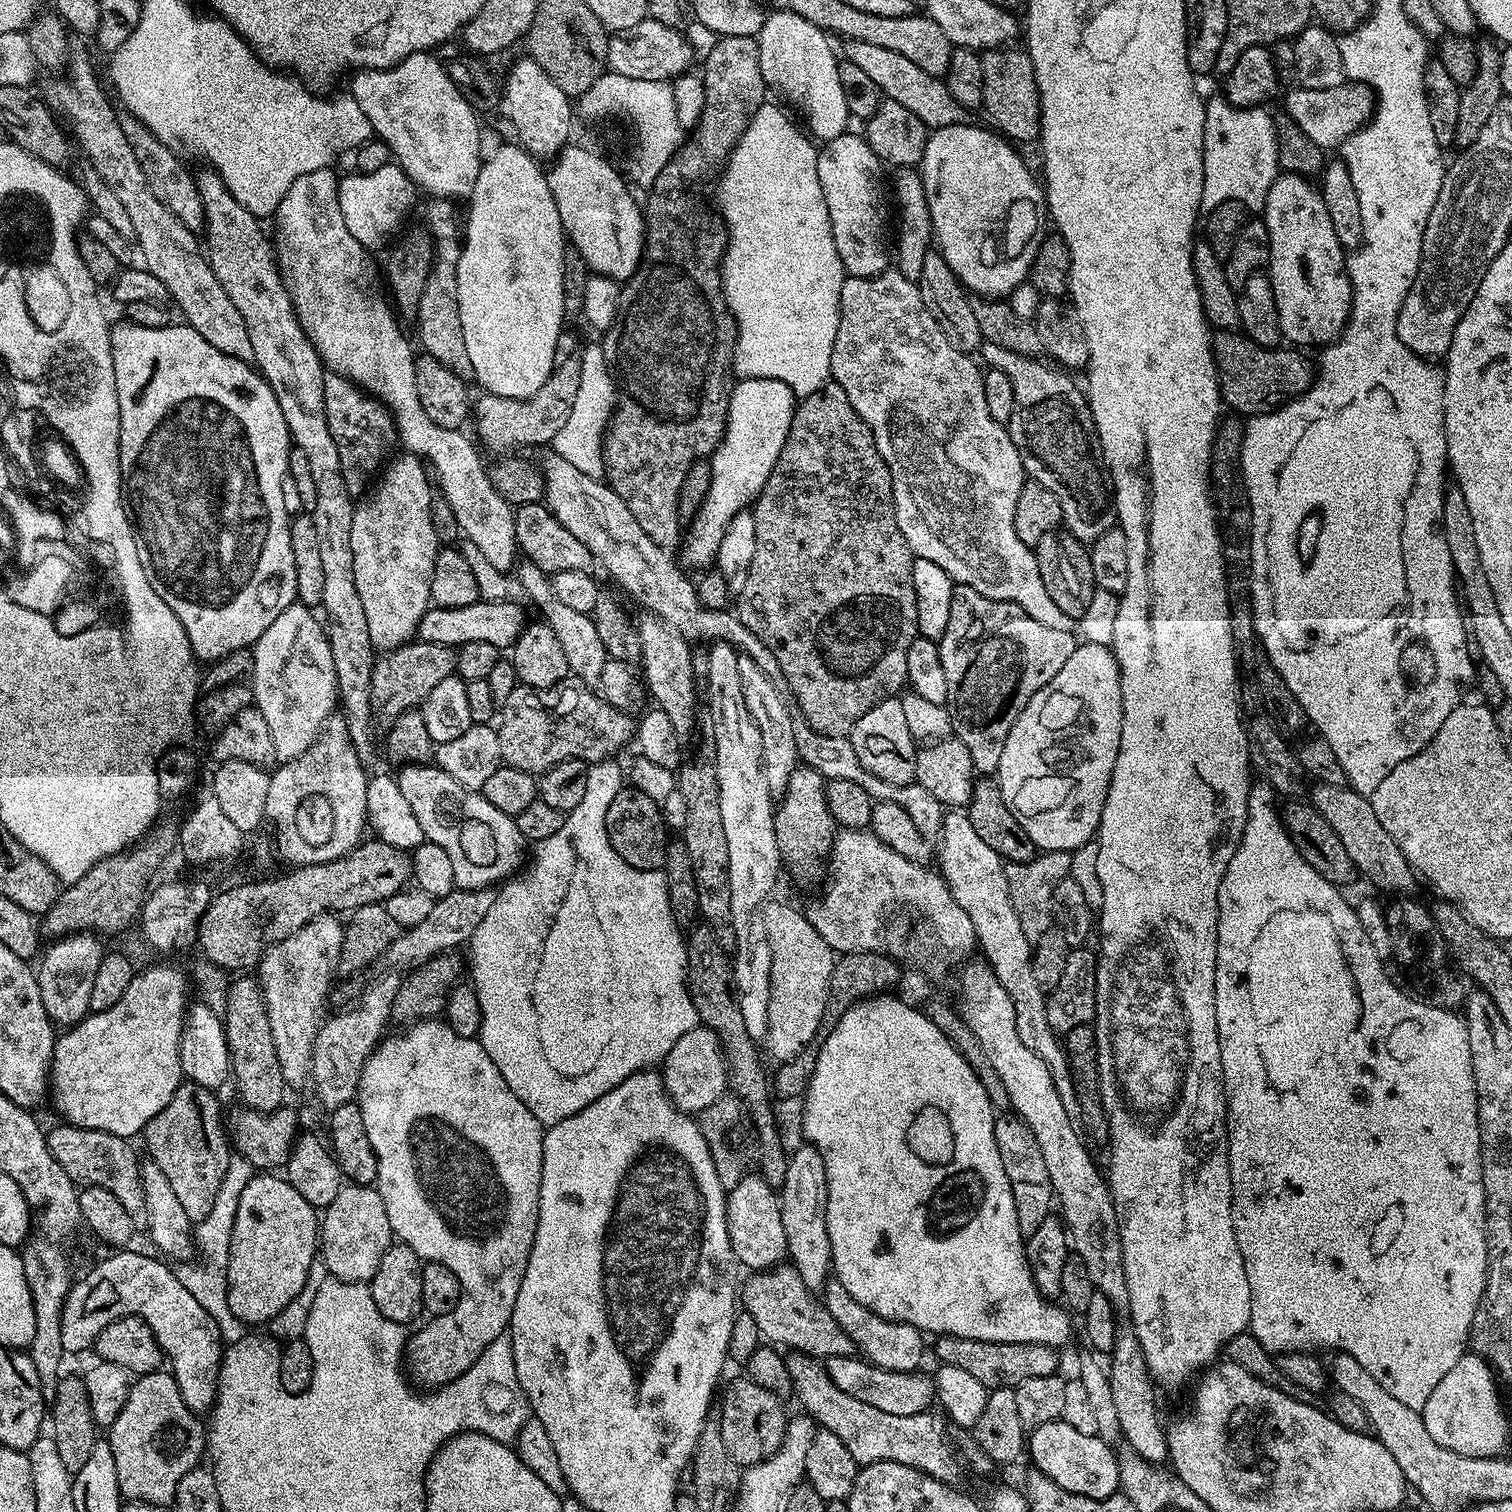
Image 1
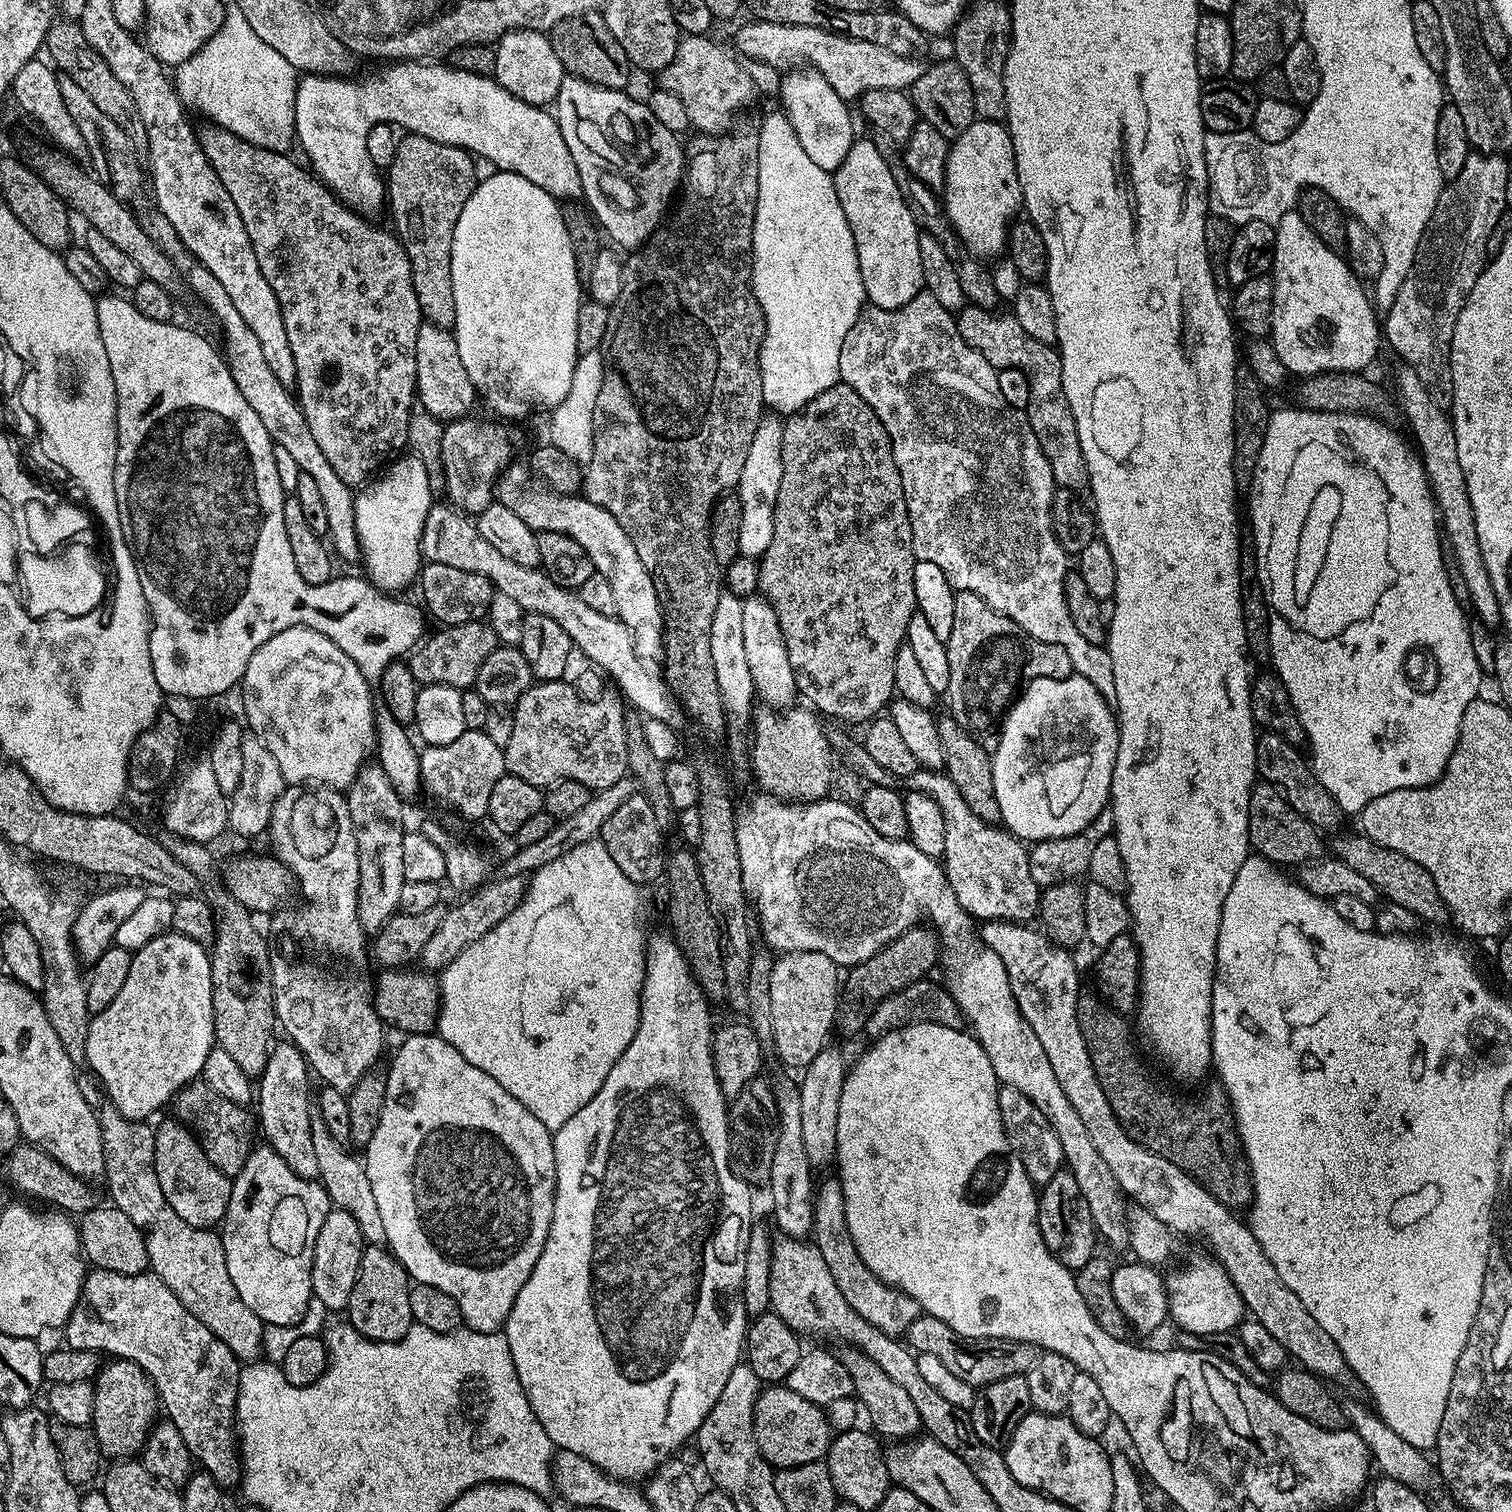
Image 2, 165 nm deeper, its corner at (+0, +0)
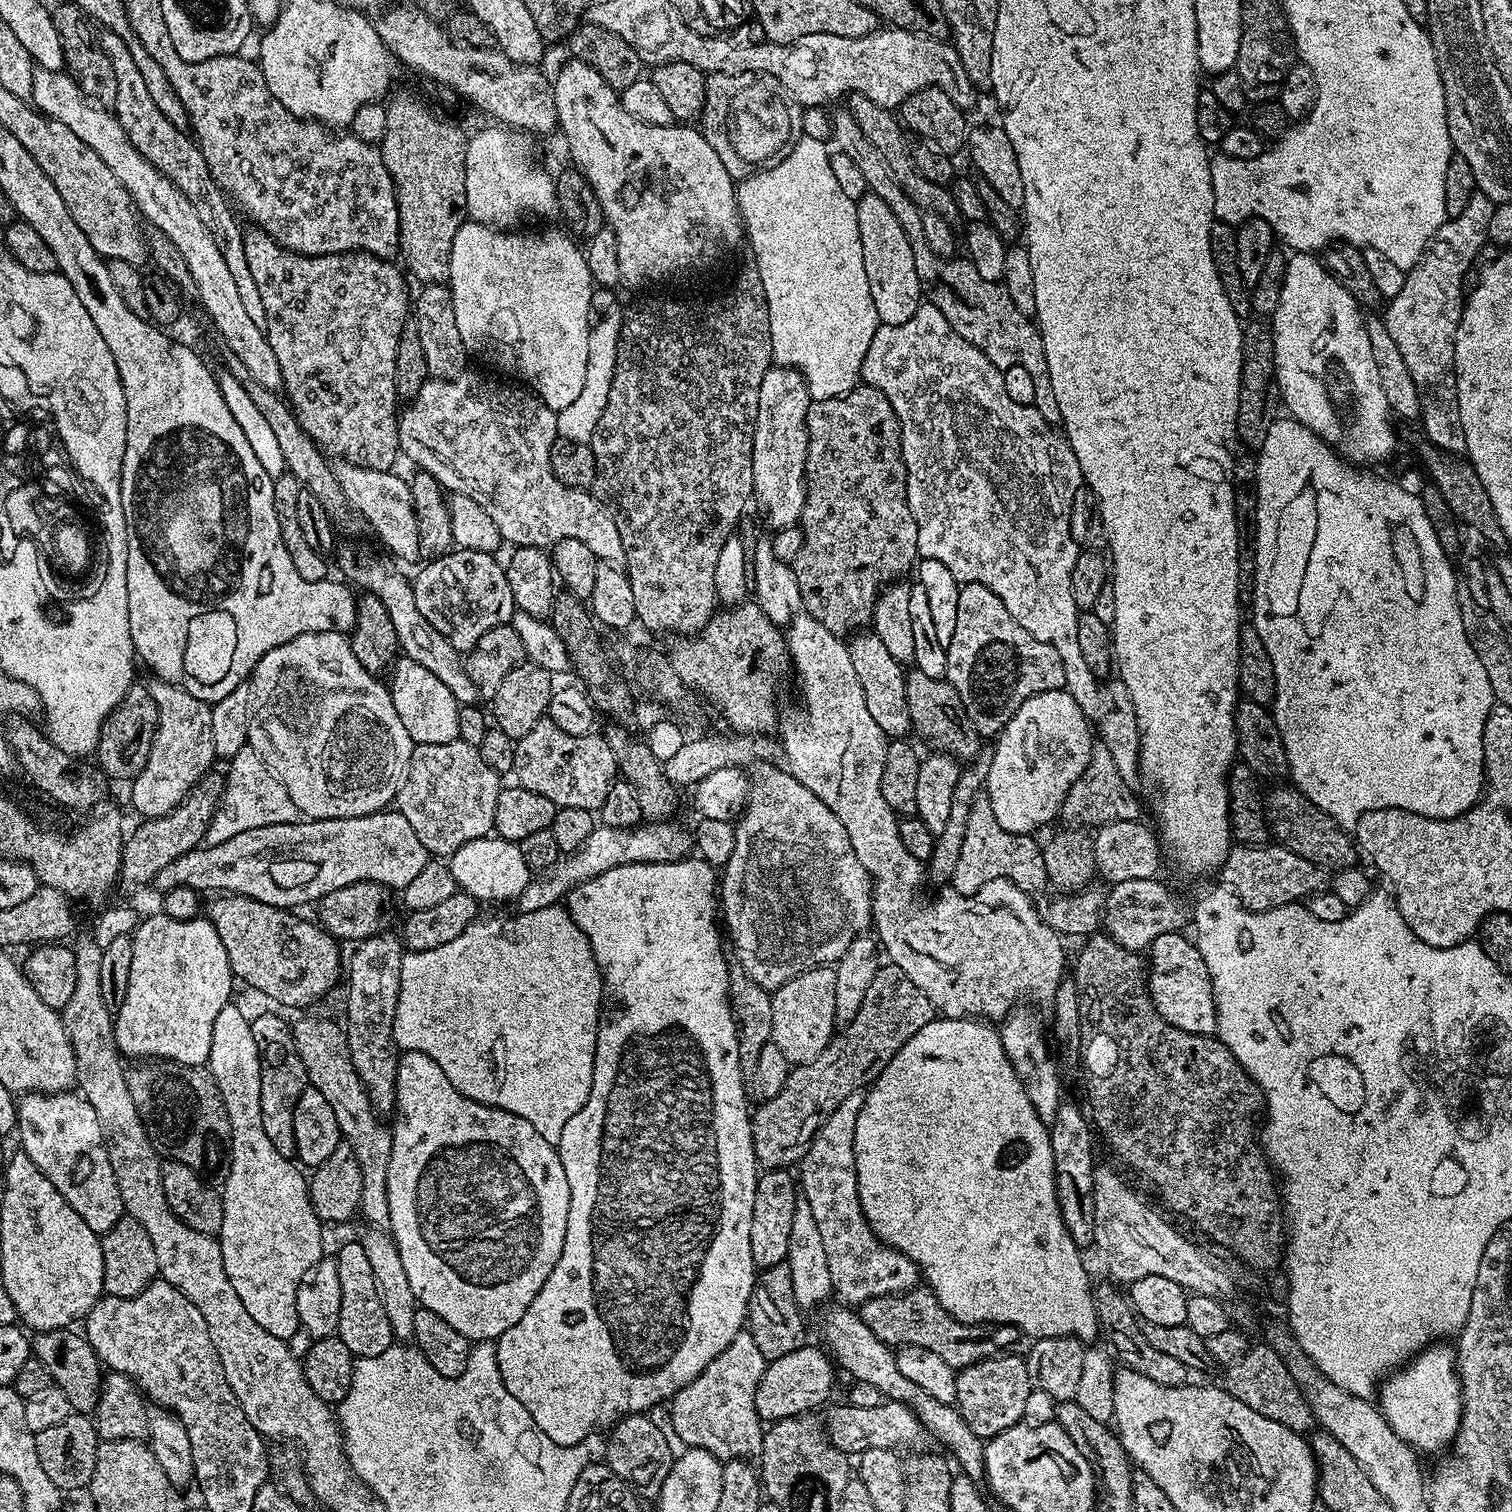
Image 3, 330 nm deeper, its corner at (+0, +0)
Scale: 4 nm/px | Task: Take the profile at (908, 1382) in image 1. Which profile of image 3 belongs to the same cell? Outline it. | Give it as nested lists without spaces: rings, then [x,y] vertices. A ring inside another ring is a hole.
[[[799,1348],[791,1354],[782,1354],[782,1358],[771,1361],[765,1367],[756,1387],[756,1412],[761,1421],[775,1422],[782,1418],[802,1416],[816,1410],[819,1404],[829,1403],[828,1395],[832,1392],[836,1376],[832,1373],[833,1361],[825,1349],[821,1348]]]

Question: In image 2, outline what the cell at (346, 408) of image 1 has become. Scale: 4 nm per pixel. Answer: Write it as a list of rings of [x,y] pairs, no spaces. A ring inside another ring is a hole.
[[[205,123],[203,127],[204,129],[200,128],[198,132],[202,150],[210,166],[214,166],[214,174],[218,174],[218,182],[226,186],[226,194],[230,194],[234,206],[238,206],[242,226],[246,226],[246,234],[250,234],[250,246],[254,246],[254,258],[258,258],[258,267],[262,269],[266,282],[270,282],[270,290],[274,290],[274,298],[278,298],[278,306],[282,310],[282,322],[286,326],[286,338],[290,342],[290,354],[294,354],[296,367],[294,396],[306,418],[306,426],[310,426],[310,434],[314,434],[322,454],[326,454],[326,462],[334,466],[338,478],[342,478],[342,482],[346,482],[349,486],[363,485],[389,457],[399,453],[408,442],[408,415],[411,414],[416,400],[416,343],[422,323],[418,294],[414,294],[410,258],[401,246],[399,236],[393,234],[387,227],[386,229],[375,228],[368,221],[371,219],[352,211],[347,204],[340,203],[336,193],[327,184],[317,179],[307,167],[299,168],[290,157],[284,156],[288,154],[271,148],[260,148],[256,144],[238,138],[238,134],[230,134],[230,130],[219,128],[217,124]]]

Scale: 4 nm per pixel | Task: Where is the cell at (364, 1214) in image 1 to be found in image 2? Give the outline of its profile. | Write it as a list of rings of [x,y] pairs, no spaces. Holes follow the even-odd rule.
[[[333,1207],[322,1222],[322,1230],[318,1230],[312,1263],[312,1295],[328,1307],[329,1313],[343,1313],[347,1309],[365,1247],[366,1241],[362,1230],[358,1230],[358,1222],[354,1222],[354,1217],[346,1214],[346,1210]]]

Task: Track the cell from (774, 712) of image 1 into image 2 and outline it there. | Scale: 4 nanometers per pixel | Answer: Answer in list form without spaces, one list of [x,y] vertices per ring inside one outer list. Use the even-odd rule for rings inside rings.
[[[757,594],[749,596],[744,600],[742,606],[742,635],[744,648],[746,650],[746,663],[750,666],[750,678],[754,678],[756,696],[759,697],[767,707],[783,710],[793,707],[797,703],[798,693],[794,682],[794,670],[790,670],[790,654],[786,654],[786,642],[782,638],[782,626],[778,626],[778,614],[774,614],[774,606]]]

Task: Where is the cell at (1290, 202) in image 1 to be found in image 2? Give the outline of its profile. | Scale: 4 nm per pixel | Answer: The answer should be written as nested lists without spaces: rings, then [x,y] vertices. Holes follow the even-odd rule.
[[[1288,210],[1282,220],[1274,225],[1274,258],[1271,278],[1274,285],[1274,307],[1272,309],[1272,331],[1270,343],[1278,350],[1282,366],[1293,377],[1307,378],[1323,372],[1359,372],[1372,364],[1380,344],[1382,348],[1382,328],[1378,322],[1378,312],[1370,299],[1365,285],[1354,274],[1352,265],[1341,253],[1330,250],[1309,224],[1300,217],[1299,211]]]

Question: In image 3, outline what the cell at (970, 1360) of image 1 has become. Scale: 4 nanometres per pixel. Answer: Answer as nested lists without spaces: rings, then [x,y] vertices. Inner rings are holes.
[[[927,1286],[911,1288],[901,1296],[870,1298],[858,1308],[862,1322],[870,1326],[870,1331],[889,1346],[923,1346],[954,1369],[965,1368],[986,1360],[989,1356],[1005,1354],[1026,1354],[1032,1348],[1033,1337],[1025,1334],[1013,1324],[964,1324],[954,1318],[938,1302],[932,1289]]]

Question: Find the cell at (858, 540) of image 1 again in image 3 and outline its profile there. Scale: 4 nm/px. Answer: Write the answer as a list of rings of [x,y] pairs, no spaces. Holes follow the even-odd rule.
[[[853,386],[840,396],[813,399],[809,403],[806,414],[806,430],[808,431],[808,453],[804,471],[804,505],[799,523],[799,527],[804,529],[804,541],[802,550],[798,550],[798,558],[791,563],[792,573],[798,578],[798,594],[803,611],[807,615],[813,616],[822,626],[826,626],[826,630],[837,634],[845,634],[844,632],[852,634],[863,629],[871,621],[872,611],[882,589],[907,577],[904,575],[911,568],[913,571],[918,560],[918,526],[914,522],[914,514],[910,510],[906,494],[906,466],[900,456],[900,423],[894,414],[894,406],[890,406],[890,402],[886,398],[886,394],[882,394],[882,390],[874,390],[867,386]]]

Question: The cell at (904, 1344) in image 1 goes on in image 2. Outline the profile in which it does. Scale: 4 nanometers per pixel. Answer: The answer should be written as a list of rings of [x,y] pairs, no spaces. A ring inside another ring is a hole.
[[[839,1179],[819,1181],[814,1192],[814,1223],[811,1239],[818,1250],[822,1250],[822,1259],[830,1274],[834,1274],[834,1282],[838,1282],[838,1290],[842,1290],[842,1298],[850,1302],[850,1310],[860,1314],[870,1326],[874,1326],[887,1336],[903,1337],[908,1327],[922,1315],[922,1310],[910,1294],[897,1288],[891,1288],[886,1282],[877,1278],[870,1266],[858,1258],[858,1250],[854,1250],[854,1238],[850,1238],[850,1230],[846,1226],[846,1202],[842,1194]]]

